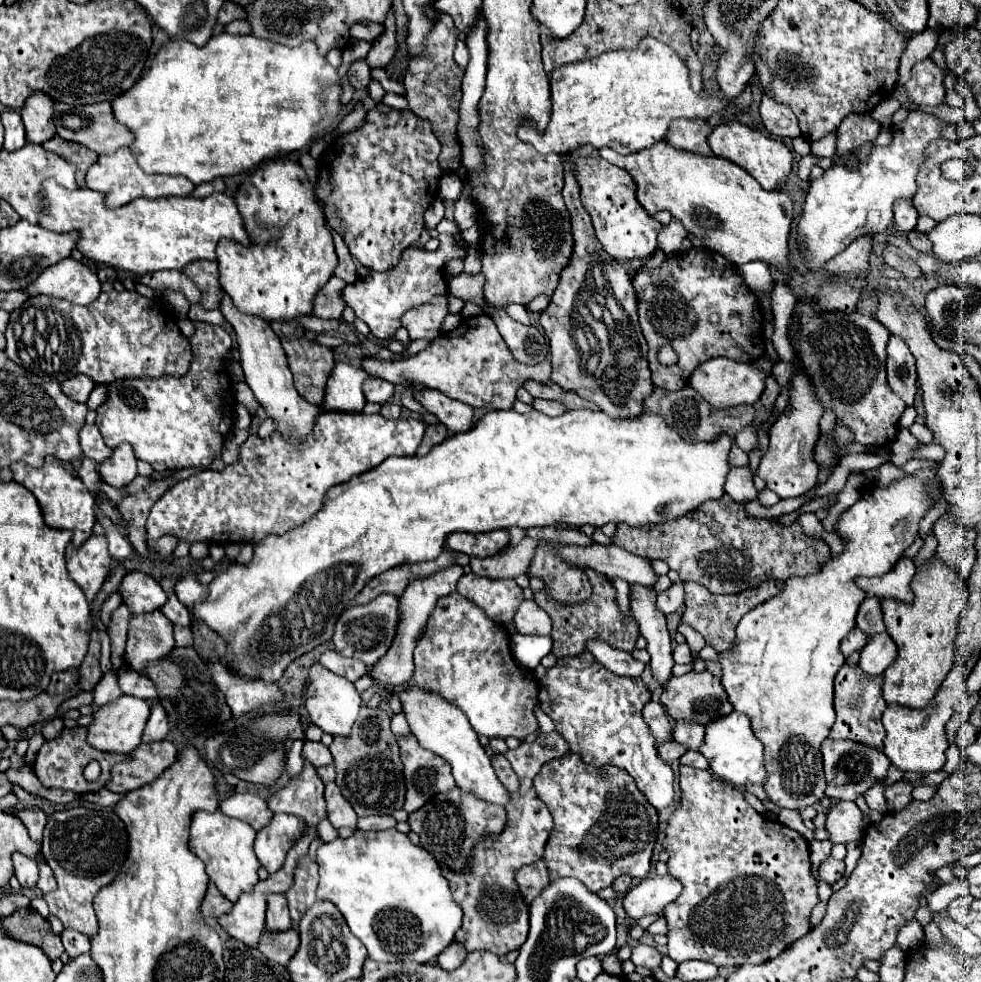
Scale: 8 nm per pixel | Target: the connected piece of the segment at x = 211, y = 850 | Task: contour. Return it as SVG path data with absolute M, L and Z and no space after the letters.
M215 809L213 813L197 811L193 815L189 851L195 853L205 863L205 871L207 871L209 879L233 903L239 899L241 893L253 891L253 887L259 881L257 869L261 865L253 853L253 841L255 841L255 829L251 825L247 825L245 821L223 815L221 809Z

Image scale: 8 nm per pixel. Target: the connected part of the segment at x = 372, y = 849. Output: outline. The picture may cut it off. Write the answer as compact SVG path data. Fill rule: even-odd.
M397 829L387 831L355 831L349 839L335 839L331 843L323 843L317 849L317 865L319 865L319 887L317 899L333 901L343 917L351 933L367 947L369 959L379 963L403 963L415 961L419 965L435 961L435 957L447 949L457 929L461 927L463 911L451 897L449 881L443 877L439 863L431 853L423 847L413 845L407 835Z

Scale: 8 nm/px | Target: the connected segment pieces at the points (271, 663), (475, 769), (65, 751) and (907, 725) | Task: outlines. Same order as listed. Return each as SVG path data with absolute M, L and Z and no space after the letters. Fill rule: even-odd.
M509 409L509 411L489 411L487 415L483 415L477 421L477 425L471 431L455 433L455 435L447 437L443 443L435 445L425 457L391 457L391 459L385 459L371 473L351 477L349 481L331 487L327 497L325 497L325 507L311 521L307 521L301 527L289 531L287 535L267 537L263 543L255 545L255 555L253 555L249 565L233 563L225 573L215 577L209 583L207 601L201 603L201 605L195 605L193 615L197 619L203 619L211 629L215 629L217 633L221 633L227 639L229 653L227 653L225 661L233 667L233 671L237 671L239 675L251 677L251 679L259 677L259 679L265 679L265 681L277 681L293 659L301 657L303 653L307 653L307 651L315 649L317 645L331 639L335 619L341 615L347 601L353 599L371 577L375 577L375 575L379 575L379 573L383 573L383 571L387 571L395 565L435 559L441 553L443 541L449 533L453 533L453 531L483 533L483 531L493 531L493 529L499 529L499 527L509 529L513 525L529 529L529 527L545 527L545 525L555 525L555 523L567 523L567 525L573 525L573 527L581 527L581 525L603 527L605 523L627 523L631 527L661 525L661 523L667 523L671 519L679 519L679 517L695 511L699 505L703 505L709 499L721 499L723 497L723 485L725 485L727 475L731 471L729 451L731 451L733 445L735 445L735 439L727 433L721 433L715 441L687 441L671 425L667 425L667 421L661 415L657 415L649 409L645 409L639 417L633 417L633 419L613 419L603 411L595 413L595 411L589 411L589 409L569 409L559 417L547 417L543 413L537 413L535 409L529 411L529 413L523 413L523 415L513 411L513 409Z
M403 691L399 693L403 701L403 711L407 715L407 723L411 727L411 733L419 739L419 745L427 751L443 757L451 769L455 783L461 791L475 795L481 801L495 803L501 807L507 807L511 801L511 793L501 785L499 777L495 775L495 769L491 765L491 759L487 757L485 749L479 743L479 737L469 727L467 717L459 707L451 707L445 699L439 699L439 695L427 695L427 691Z
M73 727L73 729L63 729L59 737L45 741L43 747L39 749L35 763L33 763L33 773L39 777L39 781L49 787L49 789L65 789L65 791L73 791L77 795L85 795L85 793L95 793L99 789L105 787L105 783L111 779L111 767L119 761L131 759L129 755L121 755L121 753L107 753L107 751L99 751L93 745L87 743L87 727ZM97 759L101 763L101 775L95 783L87 783L83 777L83 769Z
M941 687L941 691L931 699L927 709L907 709L907 707L887 707L883 713L883 727L887 731L883 753L889 757L903 773L927 775L941 771L945 765L945 753L941 753L941 739L945 739L945 723L951 719L957 705L957 695L953 689Z

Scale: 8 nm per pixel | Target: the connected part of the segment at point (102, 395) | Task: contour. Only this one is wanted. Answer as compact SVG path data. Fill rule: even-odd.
M95 385L95 389L89 395L87 407L89 409L97 409L99 405L103 405L107 401L107 395L109 395L109 387L107 385Z

